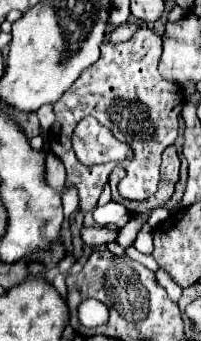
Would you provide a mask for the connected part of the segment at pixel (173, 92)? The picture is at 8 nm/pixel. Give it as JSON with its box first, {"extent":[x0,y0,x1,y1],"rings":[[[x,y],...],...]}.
{"extent":[51,27,185,211],"rings":[[[141,27],[129,41],[125,43],[109,43],[105,41],[101,45],[101,57],[97,63],[87,67],[77,83],[61,99],[55,103],[55,125],[53,125],[53,143],[51,151],[61,159],[61,163],[67,169],[67,181],[65,189],[75,187],[79,191],[79,209],[81,211],[93,211],[97,207],[97,199],[101,195],[103,185],[107,183],[109,173],[120,164],[117,162],[105,163],[105,165],[83,165],[71,147],[71,135],[75,125],[87,117],[93,115],[101,125],[111,129],[111,133],[133,145],[133,159],[123,163],[127,177],[119,183],[119,193],[127,201],[145,201],[157,191],[159,183],[159,165],[161,165],[161,153],[175,143],[179,133],[179,115],[185,105],[183,91],[177,83],[165,81],[159,71],[157,63],[161,57],[161,37],[157,37],[151,29]]]}

